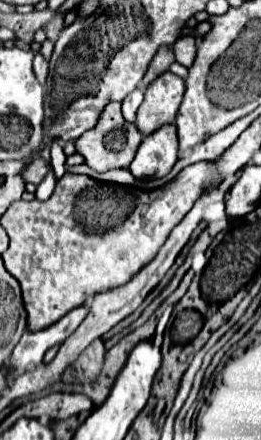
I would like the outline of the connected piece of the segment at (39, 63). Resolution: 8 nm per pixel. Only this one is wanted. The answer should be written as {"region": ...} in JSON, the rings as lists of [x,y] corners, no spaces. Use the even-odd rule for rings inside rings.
{"region":[[[37,53],[37,55],[35,55],[33,69],[35,69],[35,75],[37,75],[39,83],[45,83],[45,79],[47,79],[47,61],[43,59],[43,55],[41,55],[41,53]]]}

